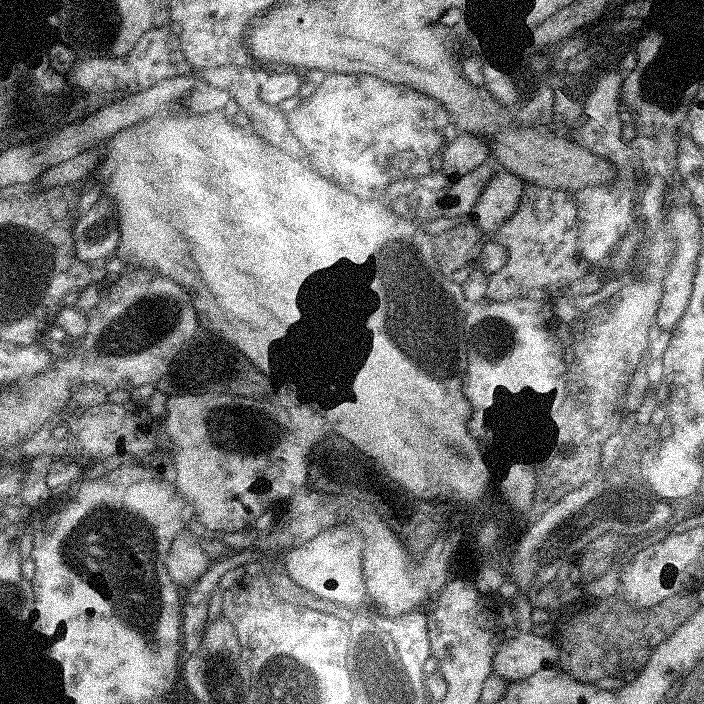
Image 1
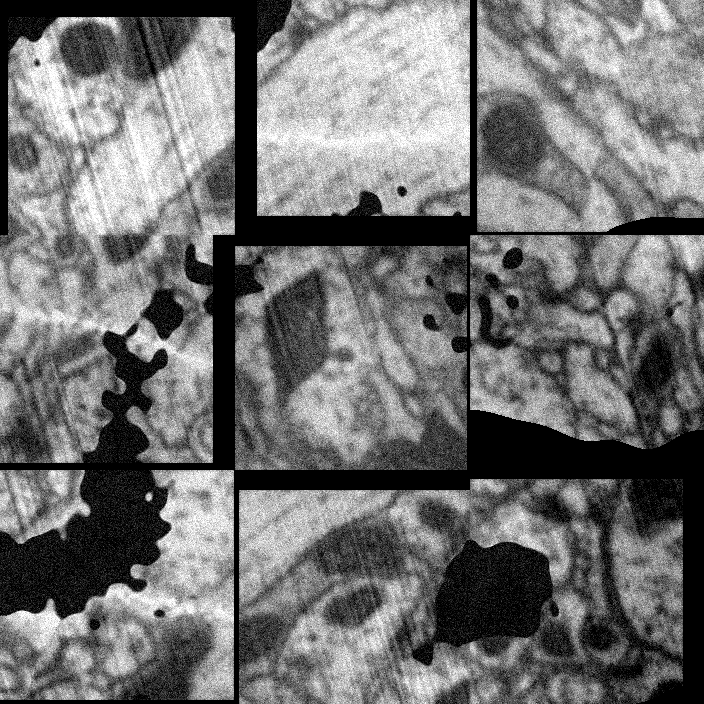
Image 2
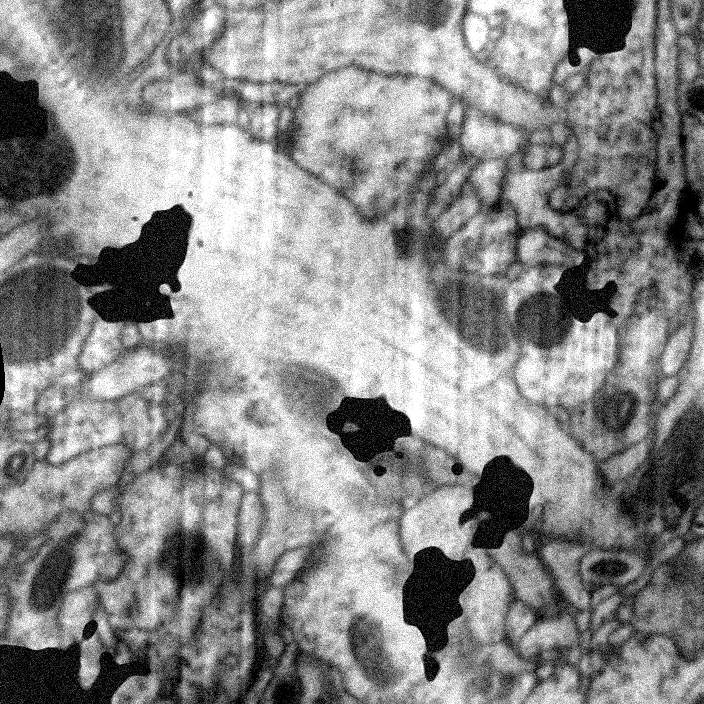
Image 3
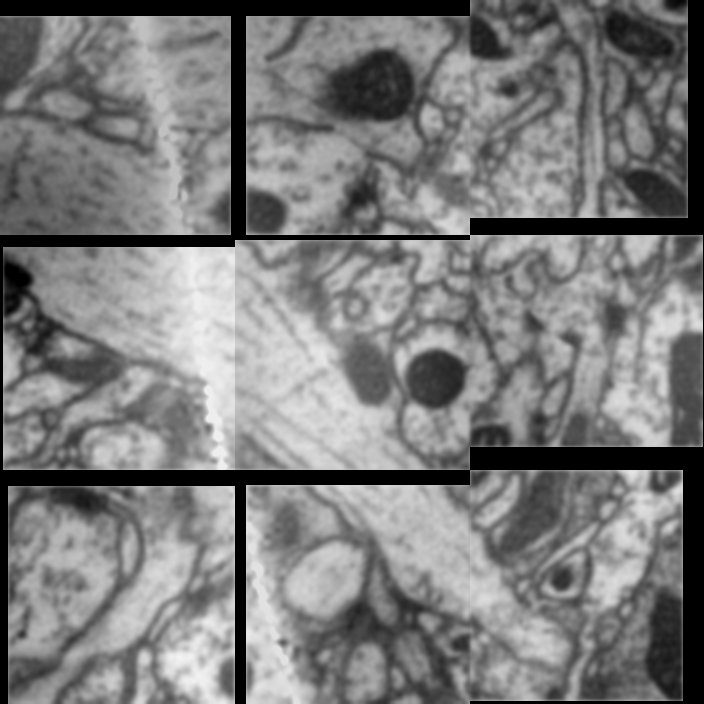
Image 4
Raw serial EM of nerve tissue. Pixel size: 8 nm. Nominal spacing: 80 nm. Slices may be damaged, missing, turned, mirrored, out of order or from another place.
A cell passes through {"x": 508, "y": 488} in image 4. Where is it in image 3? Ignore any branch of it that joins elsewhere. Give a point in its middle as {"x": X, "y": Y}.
{"x": 619, "y": 469}

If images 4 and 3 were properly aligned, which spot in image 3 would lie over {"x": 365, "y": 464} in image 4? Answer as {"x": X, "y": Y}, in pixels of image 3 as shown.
{"x": 483, "y": 413}

